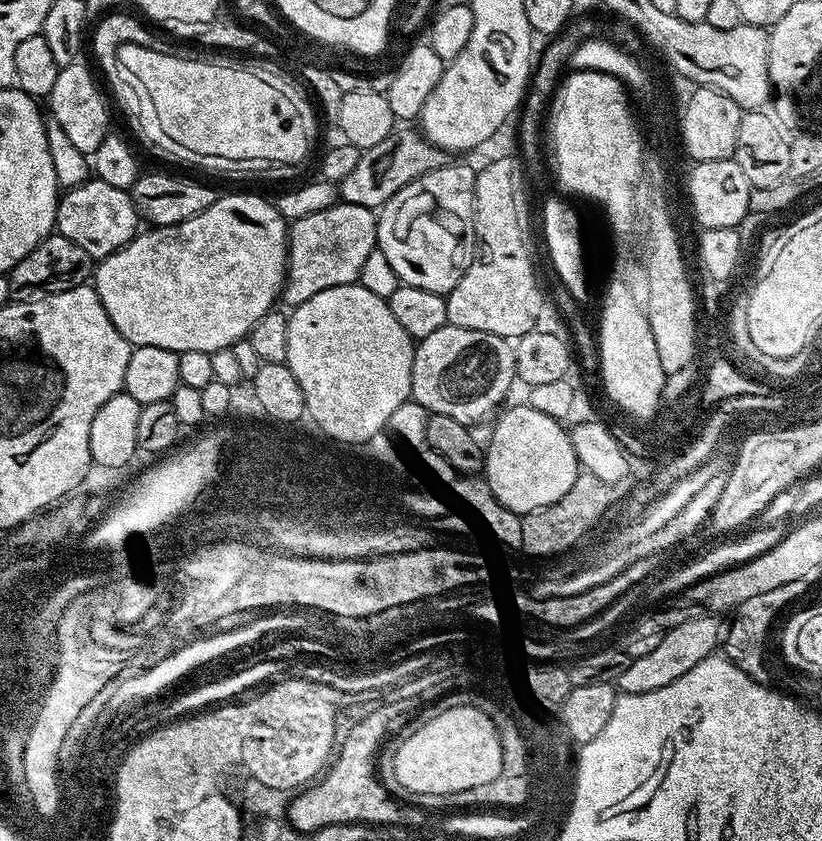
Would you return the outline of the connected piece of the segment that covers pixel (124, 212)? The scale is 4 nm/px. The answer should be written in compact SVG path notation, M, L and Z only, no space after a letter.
M89 178L77 188L69 188L59 197L56 206L56 226L55 231L59 235L70 238L70 242L75 242L77 246L82 246L86 254L90 254L93 261L99 262L105 256L114 254L119 248L125 248L138 234L141 227L142 217L136 210L136 203L125 189L118 186L110 186L110 182L102 182L95 178Z

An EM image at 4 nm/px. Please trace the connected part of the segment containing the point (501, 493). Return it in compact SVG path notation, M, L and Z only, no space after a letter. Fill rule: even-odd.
M527 406L512 408L490 432L490 439L486 444L486 455L484 457L483 475L488 481L490 490L494 498L500 502L503 508L508 509L513 514L523 514L533 512L542 506L550 506L574 486L577 476L582 471L582 465L576 456L576 451L572 445L571 435L564 428L561 421L550 418L542 414L540 410L534 410ZM504 436L508 439L508 448L503 448Z

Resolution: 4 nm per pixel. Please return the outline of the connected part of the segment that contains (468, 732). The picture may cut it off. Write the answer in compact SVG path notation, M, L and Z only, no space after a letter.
M455 706L430 719L421 728L414 728L410 738L401 739L392 760L392 772L396 780L410 794L458 794L494 782L502 775L502 746L496 733L496 723L484 708L474 706Z

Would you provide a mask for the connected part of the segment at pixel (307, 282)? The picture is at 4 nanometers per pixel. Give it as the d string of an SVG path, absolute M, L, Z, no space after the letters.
M338 202L326 210L318 210L318 214L306 214L306 218L291 221L288 229L288 267L282 289L282 300L288 303L287 307L297 308L299 304L306 302L306 298L314 298L314 294L322 294L322 290L330 290L330 286L357 283L367 256L378 247L377 219L377 213L373 209Z

